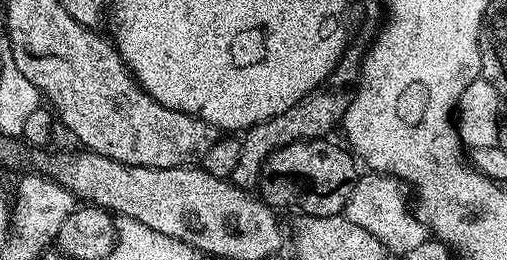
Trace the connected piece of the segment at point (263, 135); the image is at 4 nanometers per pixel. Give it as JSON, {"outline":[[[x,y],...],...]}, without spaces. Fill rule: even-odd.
{"outline":[[[349,48],[344,51],[339,64],[332,69],[332,75],[324,81],[323,86],[312,90],[294,108],[286,108],[278,116],[266,120],[257,126],[251,126],[242,138],[242,160],[238,160],[238,168],[234,168],[231,182],[246,191],[252,192],[257,188],[256,181],[262,178],[262,167],[273,151],[295,142],[309,142],[311,138],[328,138],[331,130],[341,125],[344,120],[346,108],[350,108],[352,97],[356,94],[356,88],[360,81],[361,51]]]}

